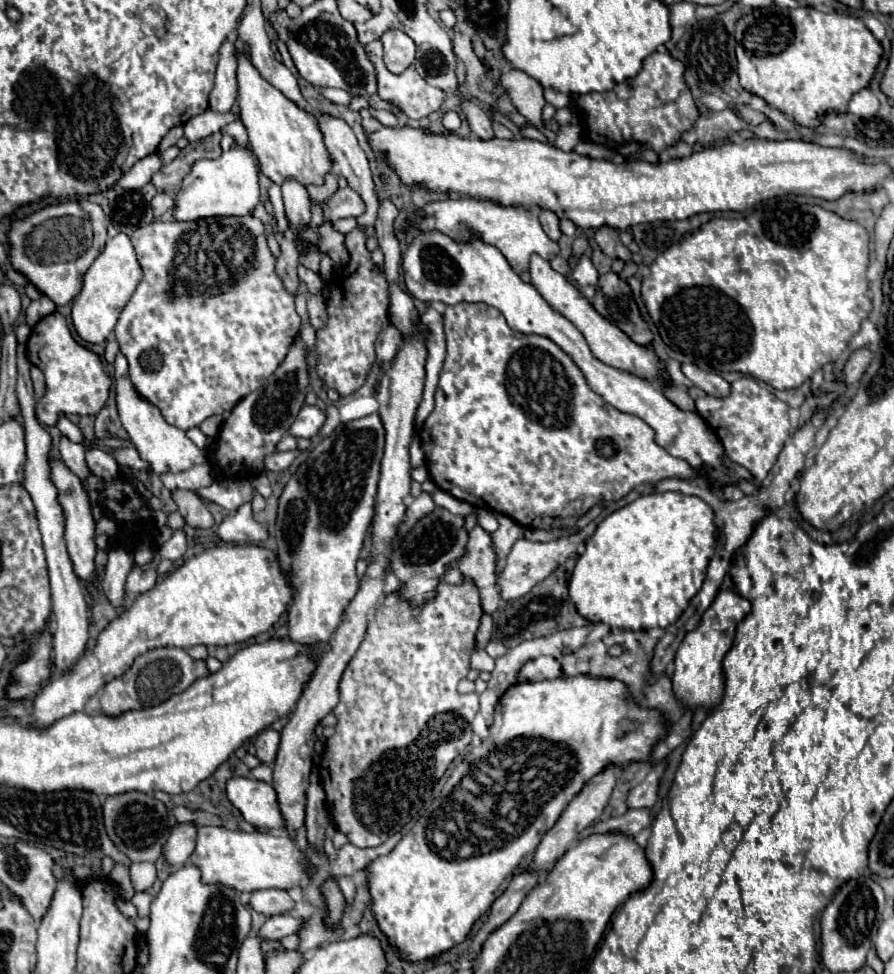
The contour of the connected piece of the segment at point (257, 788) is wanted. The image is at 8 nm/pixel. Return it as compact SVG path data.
M232 778L228 780L228 800L242 812L244 820L256 828L284 828L284 816L278 808L276 790L260 780Z

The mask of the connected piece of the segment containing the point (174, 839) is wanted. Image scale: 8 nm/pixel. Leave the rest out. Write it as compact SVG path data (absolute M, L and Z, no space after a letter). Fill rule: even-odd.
M182 822L172 828L172 834L164 846L164 856L168 864L180 868L188 862L196 846L196 830L198 826L194 822Z

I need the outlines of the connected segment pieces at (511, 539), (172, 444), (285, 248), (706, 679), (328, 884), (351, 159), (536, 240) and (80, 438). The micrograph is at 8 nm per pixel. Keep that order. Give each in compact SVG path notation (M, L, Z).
M494 514L500 522L500 528L492 534L492 540L494 540L494 548L496 548L496 554L502 556L502 554L508 554L512 544L524 536L524 528L514 522L512 518L508 518L506 514Z
M122 352L116 354L116 362L114 362L114 378L116 378L116 402L118 402L118 414L120 420L132 440L132 444L136 446L140 458L144 462L150 464L150 470L154 474L164 474L164 472L182 472L192 468L194 464L204 464L208 462L208 456L204 450L200 450L188 436L184 430L170 426L160 410L156 406L152 406L150 402L146 402L144 398L140 398L136 394L136 390L132 388L130 380L128 380L128 360L124 358Z
M272 218L272 224L274 224L274 232L276 232L276 238L280 242L280 248L282 248L282 256L278 256L276 260L276 272L278 276L284 280L286 288L296 294L298 290L298 276L296 276L296 266L298 266L298 250L296 250L296 244L292 240L284 240L282 234L278 234L276 230L276 220Z
M720 590L712 606L702 614L696 630L688 632L674 658L674 694L692 710L712 708L720 702L724 694L724 670L722 660L732 646L736 632L736 622L740 622L750 612L750 602L734 590Z
M326 880L324 886L322 886L322 892L326 896L326 902L328 902L328 910L330 910L330 916L328 916L328 924L334 926L338 924L340 916L342 916L342 908L344 908L344 898L342 898L342 892L338 888L338 884L334 880Z
M320 116L320 128L322 128L322 134L324 134L326 148L328 148L328 152L333 159L332 171L343 176L347 180L348 186L354 188L366 202L366 212L356 218L358 226L374 226L376 212L378 212L378 206L380 206L380 198L376 194L376 186L374 186L372 174L370 174L368 158L366 158L364 150L358 146L358 140L356 140L352 128L344 120L332 118L332 116Z
M450 198L444 202L430 202L420 212L424 216L420 220L418 230L422 230L422 232L440 230L454 240L466 238L466 234L478 236L486 244L496 246L506 256L506 260L510 262L510 266L516 274L522 274L524 270L528 270L530 256L534 252L540 254L544 260L552 260L560 252L558 242L554 242L546 236L536 214L532 210L528 210L526 206L502 206L492 200L480 200L480 198Z
M62 416L62 418L58 420L58 430L60 430L70 442L84 444L84 434L82 434L82 430L80 430L76 424L72 424L66 416Z

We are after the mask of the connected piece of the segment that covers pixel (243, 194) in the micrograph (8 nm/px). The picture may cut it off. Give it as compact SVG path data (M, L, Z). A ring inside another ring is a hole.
M231 122L221 129L234 138L234 146L216 160L198 160L192 172L184 178L182 190L176 196L174 220L200 220L210 216L246 216L260 202L258 158L250 148L248 132L242 122Z

